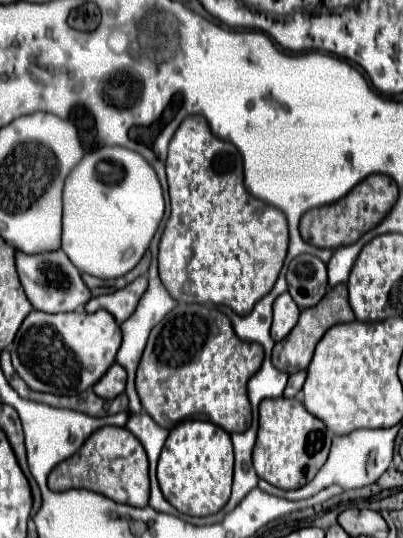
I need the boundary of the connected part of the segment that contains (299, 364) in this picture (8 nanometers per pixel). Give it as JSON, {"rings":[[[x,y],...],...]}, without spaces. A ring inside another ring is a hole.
{"rings":[[[338,284],[338,286],[330,288],[328,294],[316,306],[306,308],[306,310],[300,312],[300,320],[298,320],[296,328],[290,332],[290,336],[286,336],[284,340],[276,342],[274,352],[272,352],[274,368],[278,368],[278,370],[282,370],[286,374],[294,374],[294,372],[306,370],[310,360],[312,360],[314,348],[320,342],[320,338],[326,334],[326,330],[332,328],[338,322],[352,322],[352,320],[354,320],[354,312],[352,312],[352,308],[348,304],[348,288],[346,288],[346,284]]]}

